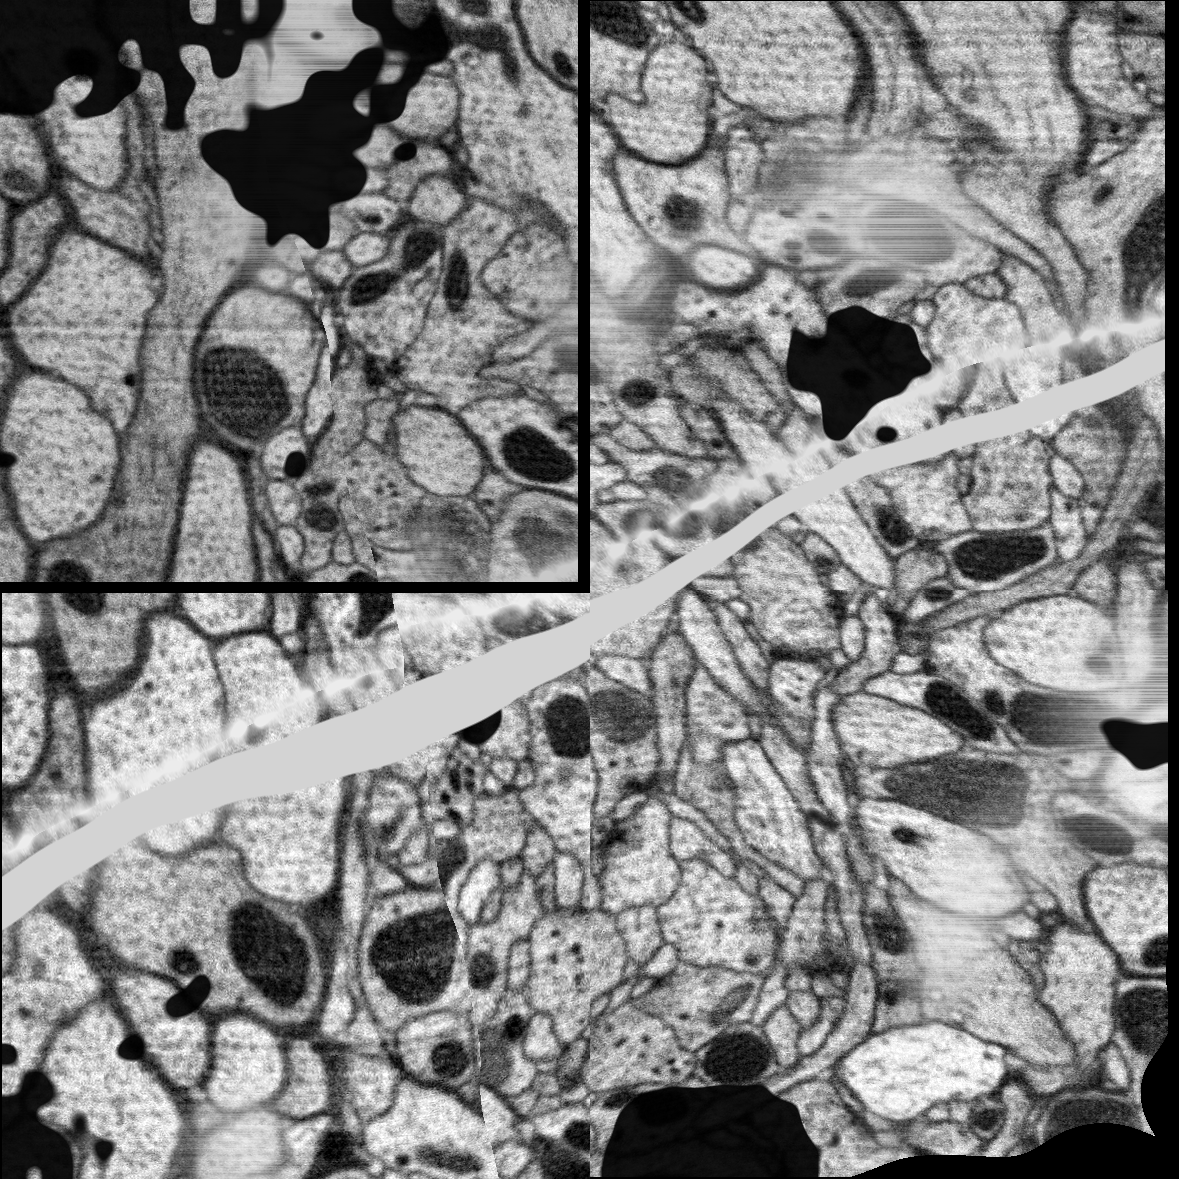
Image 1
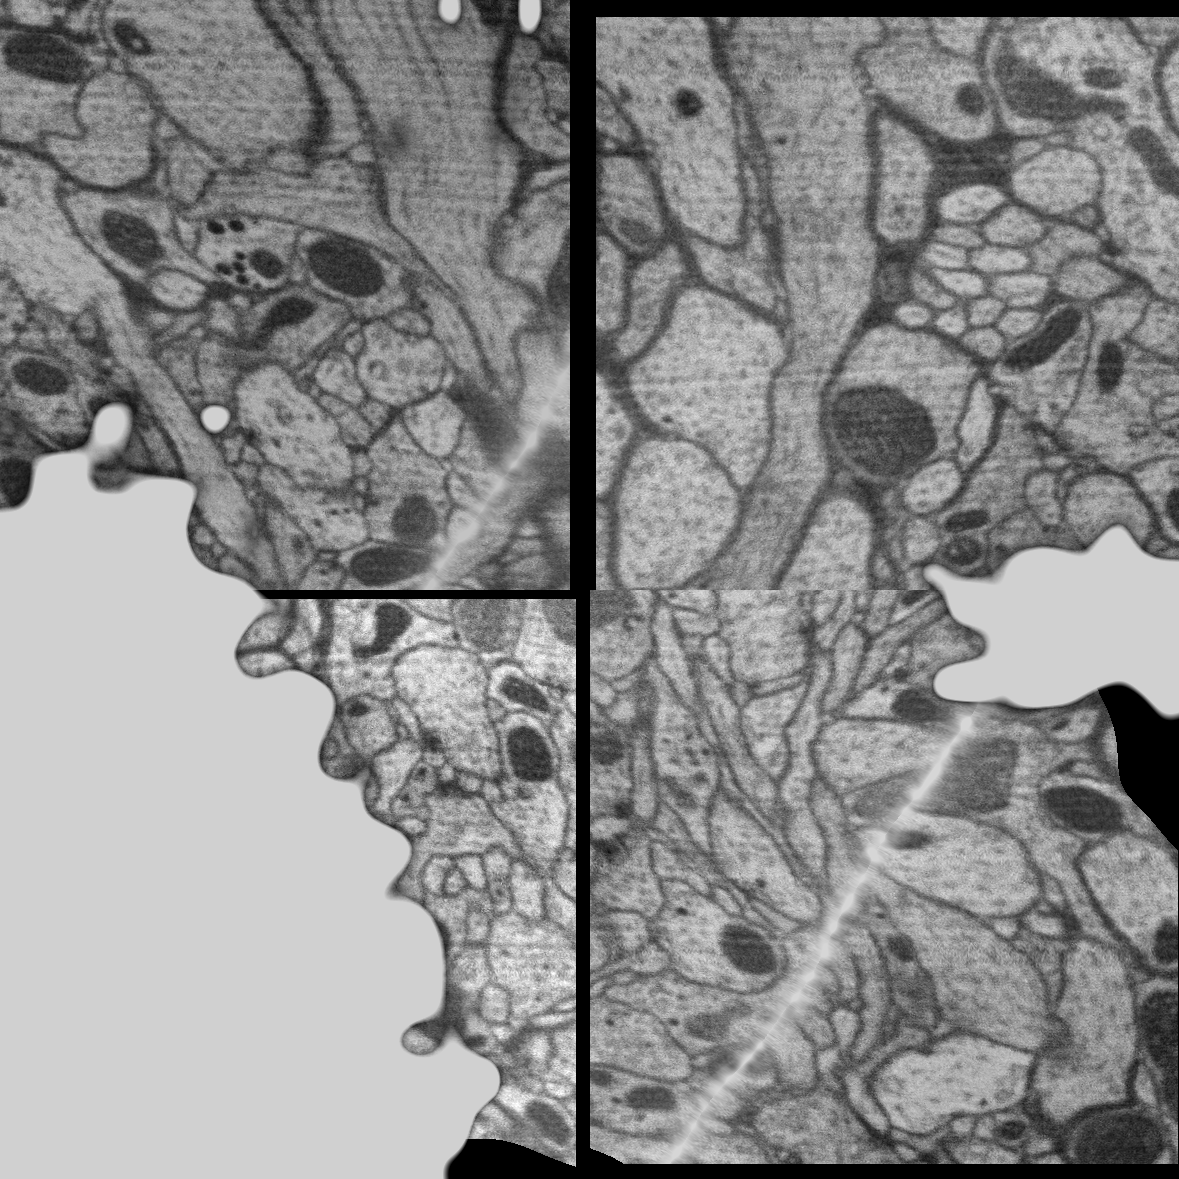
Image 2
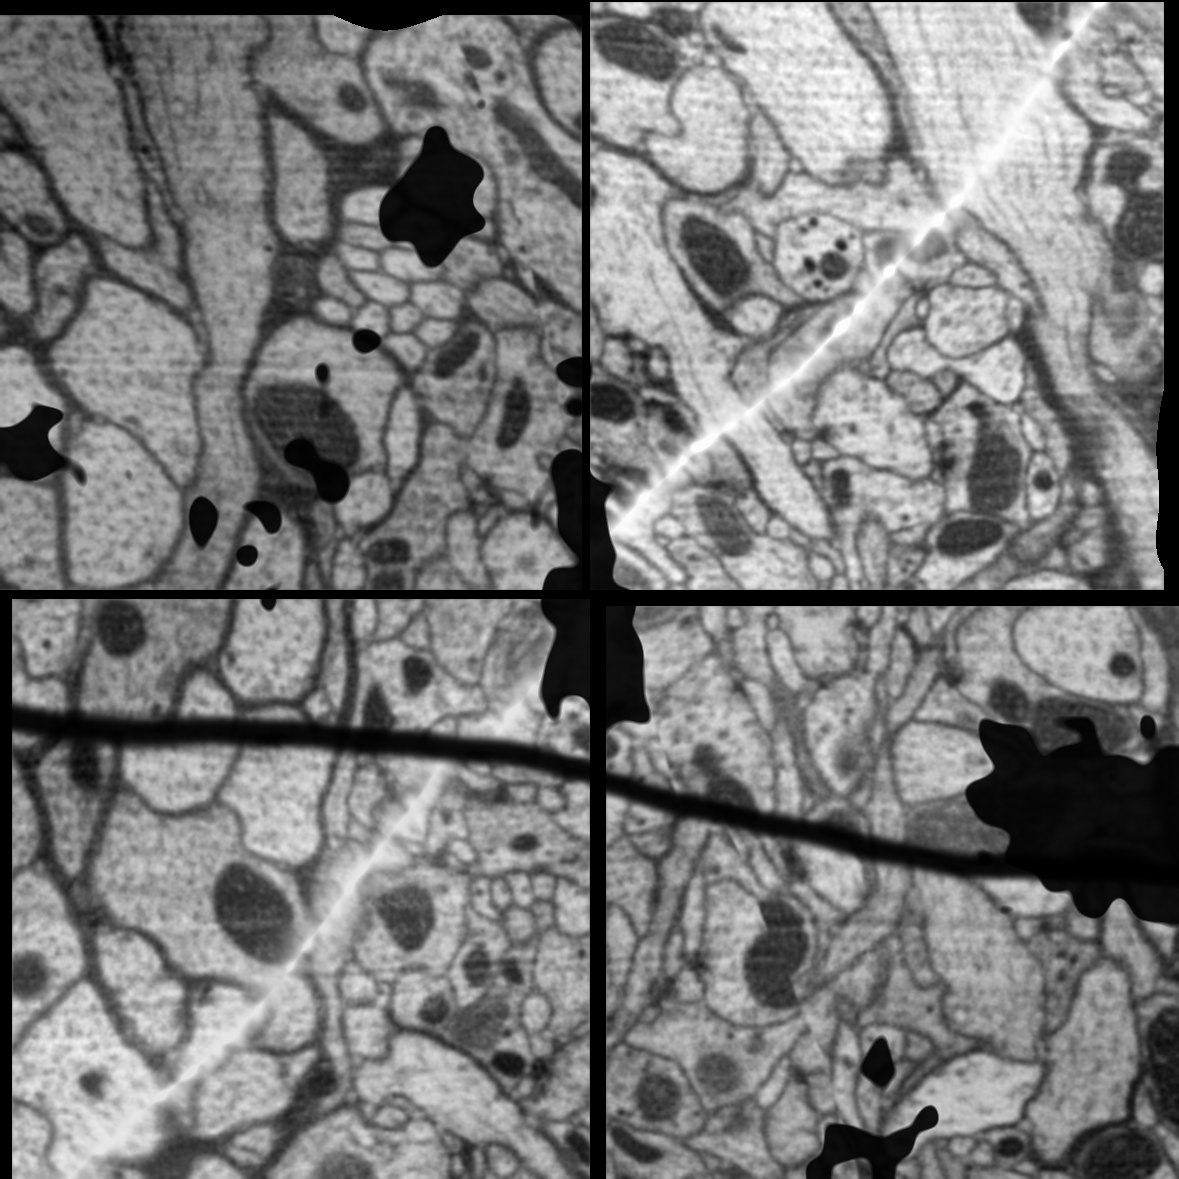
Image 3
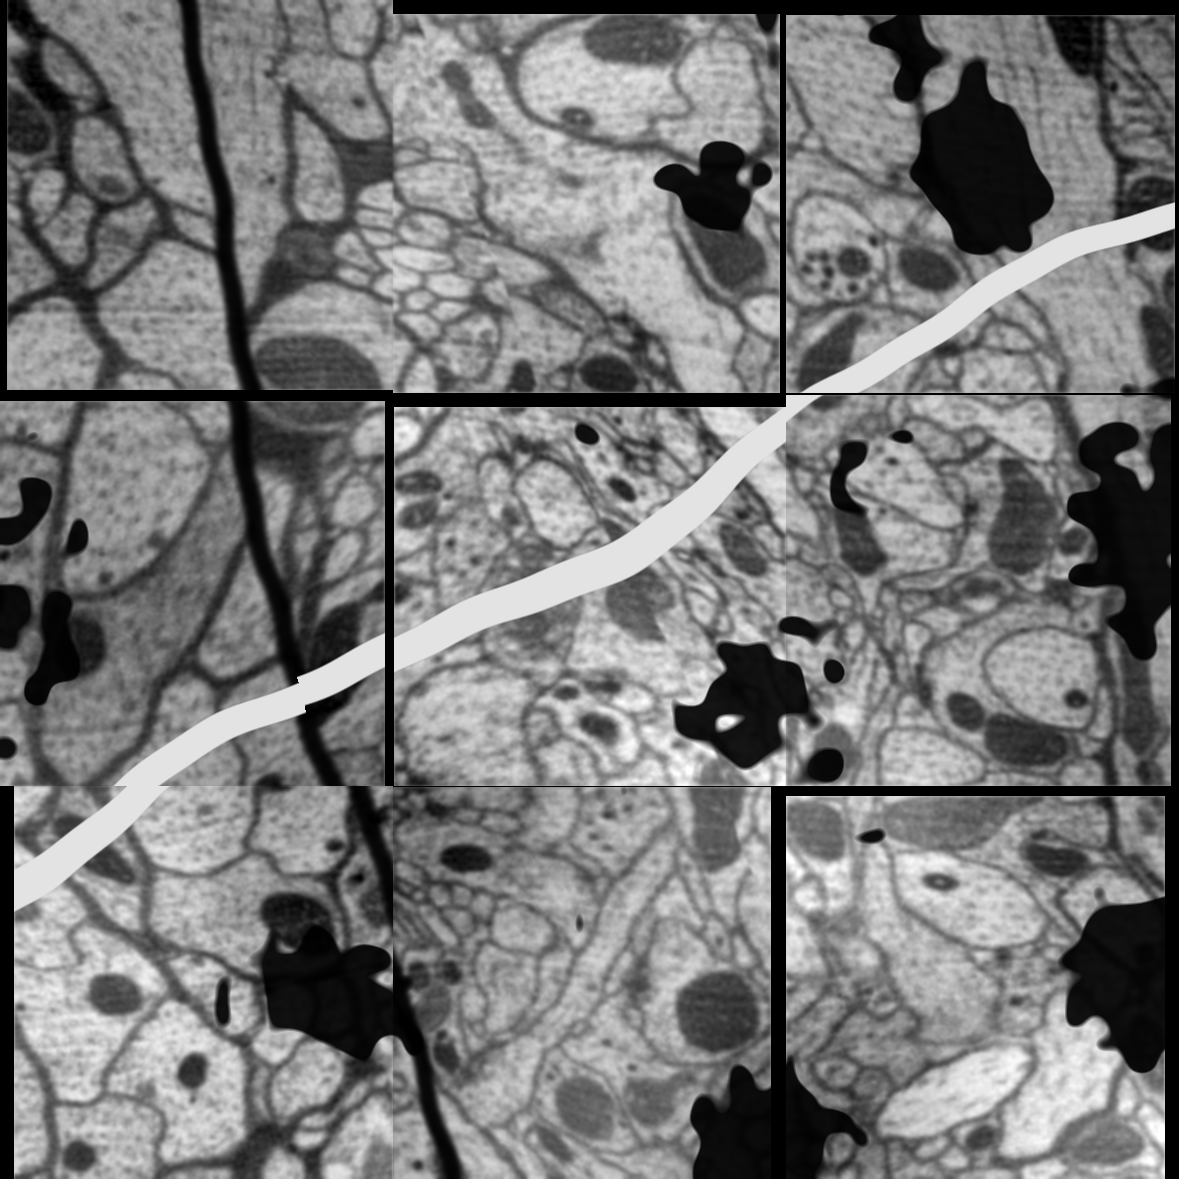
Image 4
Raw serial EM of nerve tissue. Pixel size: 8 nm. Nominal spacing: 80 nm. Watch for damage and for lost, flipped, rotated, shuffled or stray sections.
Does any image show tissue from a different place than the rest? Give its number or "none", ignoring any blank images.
none

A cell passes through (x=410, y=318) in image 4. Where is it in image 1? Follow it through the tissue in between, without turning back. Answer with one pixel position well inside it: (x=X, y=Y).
(x=333, y=266)

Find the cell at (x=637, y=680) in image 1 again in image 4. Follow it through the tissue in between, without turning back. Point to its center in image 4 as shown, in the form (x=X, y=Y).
(x=628, y=697)

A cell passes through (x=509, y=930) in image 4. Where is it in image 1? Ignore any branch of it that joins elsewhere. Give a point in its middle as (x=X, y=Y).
(x=569, y=880)

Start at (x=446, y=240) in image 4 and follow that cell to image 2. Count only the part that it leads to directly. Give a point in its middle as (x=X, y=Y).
(x=1013, y=226)

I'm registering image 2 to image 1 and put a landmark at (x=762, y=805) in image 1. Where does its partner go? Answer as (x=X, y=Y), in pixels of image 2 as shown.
(x=741, y=842)

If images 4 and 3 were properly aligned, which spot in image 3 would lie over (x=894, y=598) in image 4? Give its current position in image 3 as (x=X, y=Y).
(x=880, y=561)

